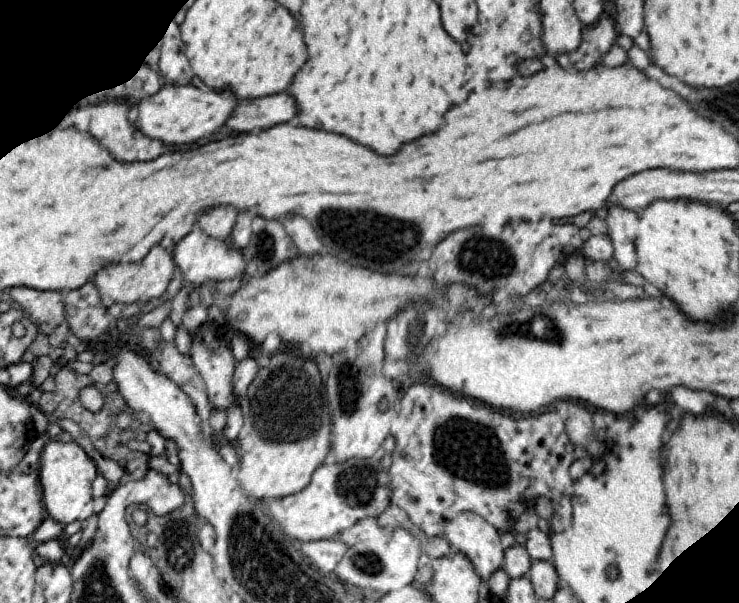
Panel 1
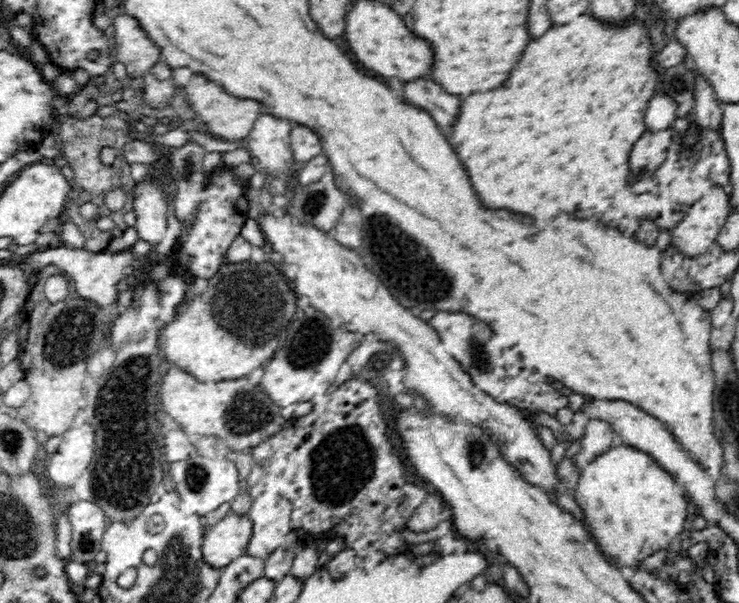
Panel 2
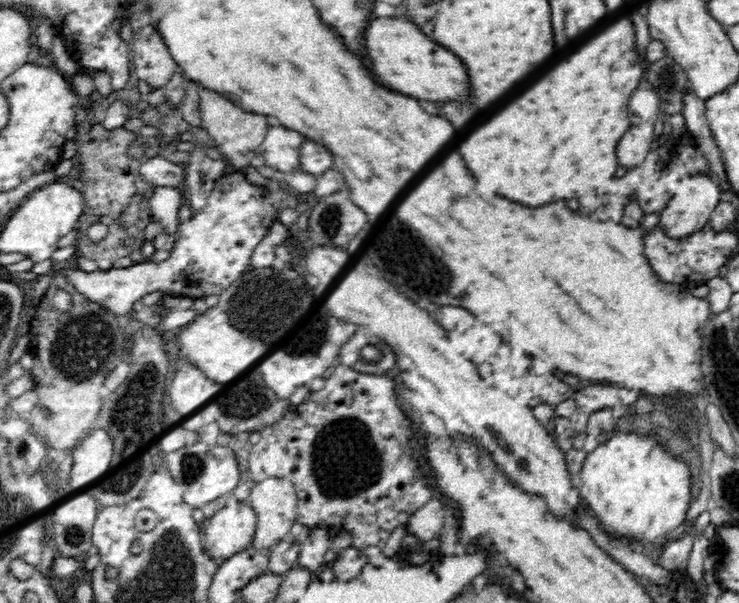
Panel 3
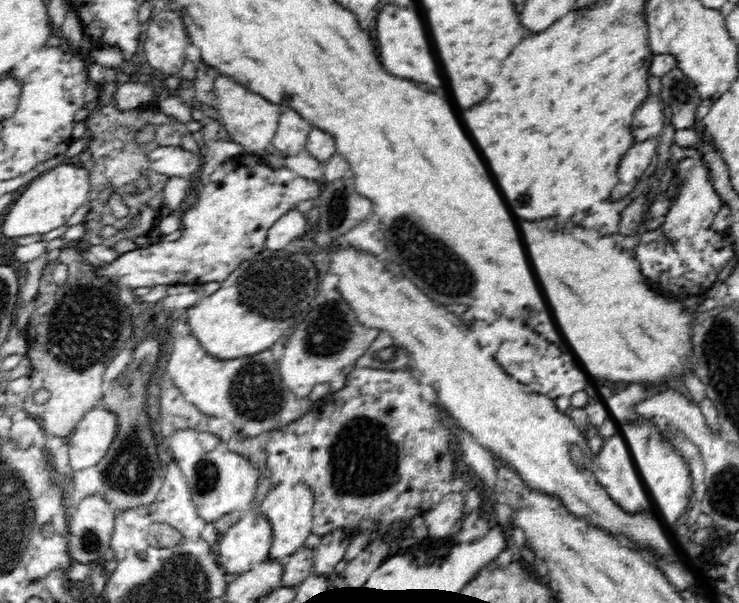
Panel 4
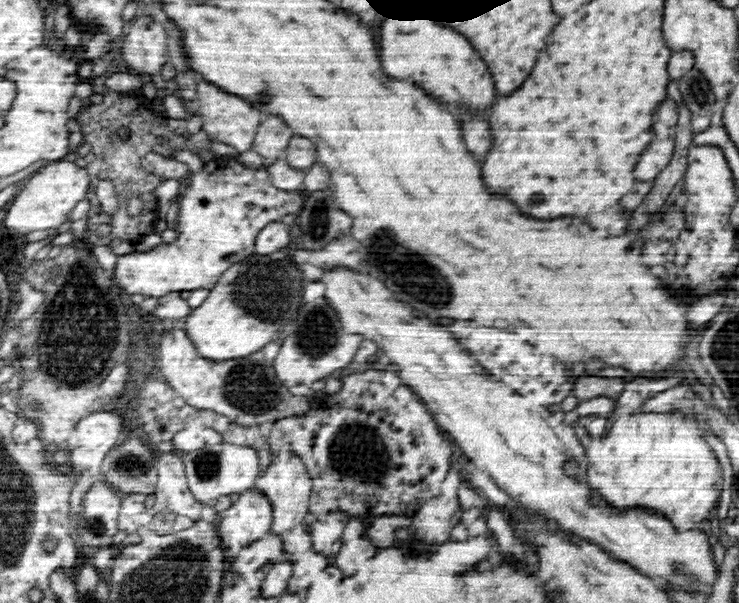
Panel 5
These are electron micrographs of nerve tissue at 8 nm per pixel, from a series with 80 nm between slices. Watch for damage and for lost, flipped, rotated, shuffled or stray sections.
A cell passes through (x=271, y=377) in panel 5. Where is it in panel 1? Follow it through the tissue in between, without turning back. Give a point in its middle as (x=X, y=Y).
(x=358, y=488)

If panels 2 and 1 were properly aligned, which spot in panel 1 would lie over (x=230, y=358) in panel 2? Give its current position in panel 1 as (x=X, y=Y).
(x=302, y=453)

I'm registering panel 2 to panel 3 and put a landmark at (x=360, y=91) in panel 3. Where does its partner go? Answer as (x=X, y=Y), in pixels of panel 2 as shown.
(x=348, y=78)

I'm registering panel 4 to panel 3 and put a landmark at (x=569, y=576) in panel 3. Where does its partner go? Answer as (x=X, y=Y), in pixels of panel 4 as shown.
(x=585, y=567)

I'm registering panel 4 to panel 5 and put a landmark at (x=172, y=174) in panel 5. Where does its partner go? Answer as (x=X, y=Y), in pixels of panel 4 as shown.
(x=186, y=172)

